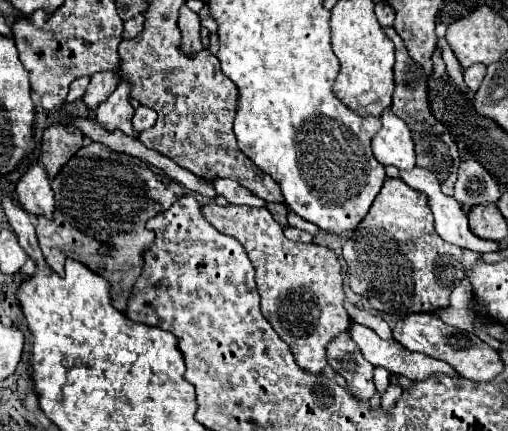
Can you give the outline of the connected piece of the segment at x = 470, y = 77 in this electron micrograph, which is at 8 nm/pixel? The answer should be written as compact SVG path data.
M475 64L475 66L469 66L467 70L463 70L465 84L469 86L471 92L477 92L477 88L481 86L481 80L485 78L485 70L487 70L485 64Z

